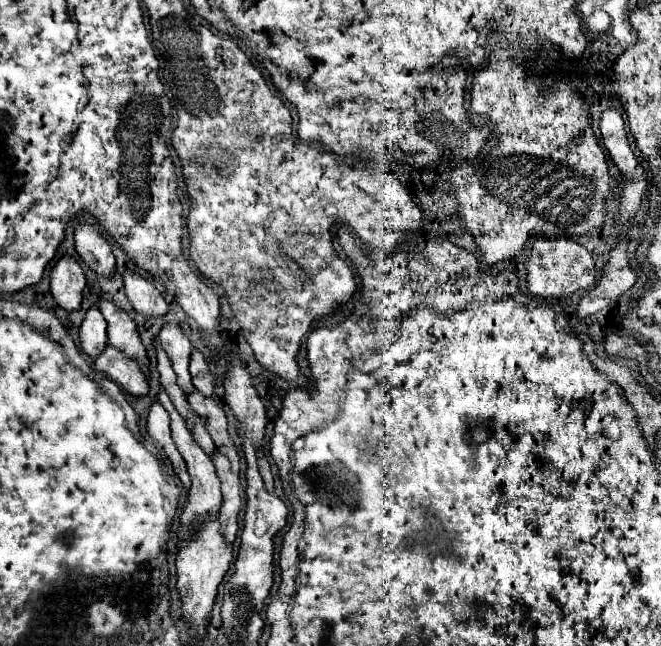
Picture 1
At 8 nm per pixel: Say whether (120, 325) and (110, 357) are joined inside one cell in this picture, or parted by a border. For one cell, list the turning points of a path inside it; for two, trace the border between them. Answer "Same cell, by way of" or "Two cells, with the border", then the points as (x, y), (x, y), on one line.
Two cells, with the border (108, 343), (122, 350), (127, 356), (133, 357), (134, 361), (138, 361), (141, 365), (141, 370), (147, 378)

